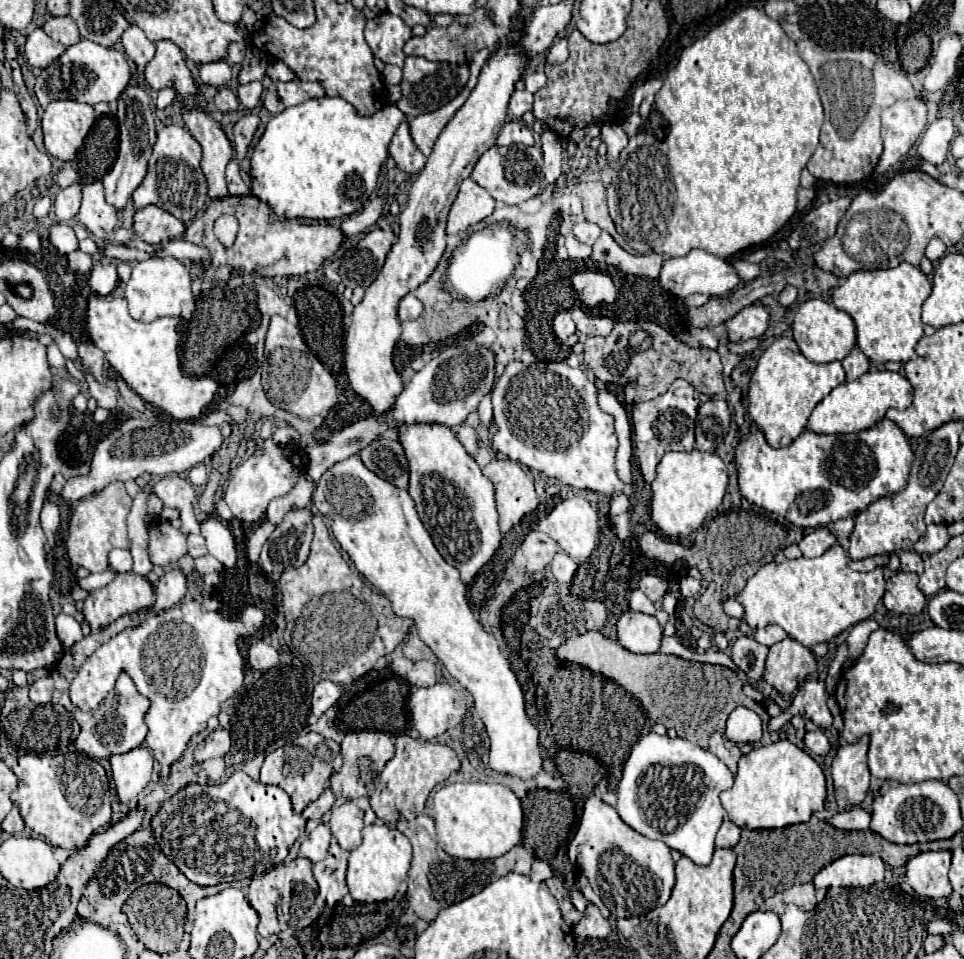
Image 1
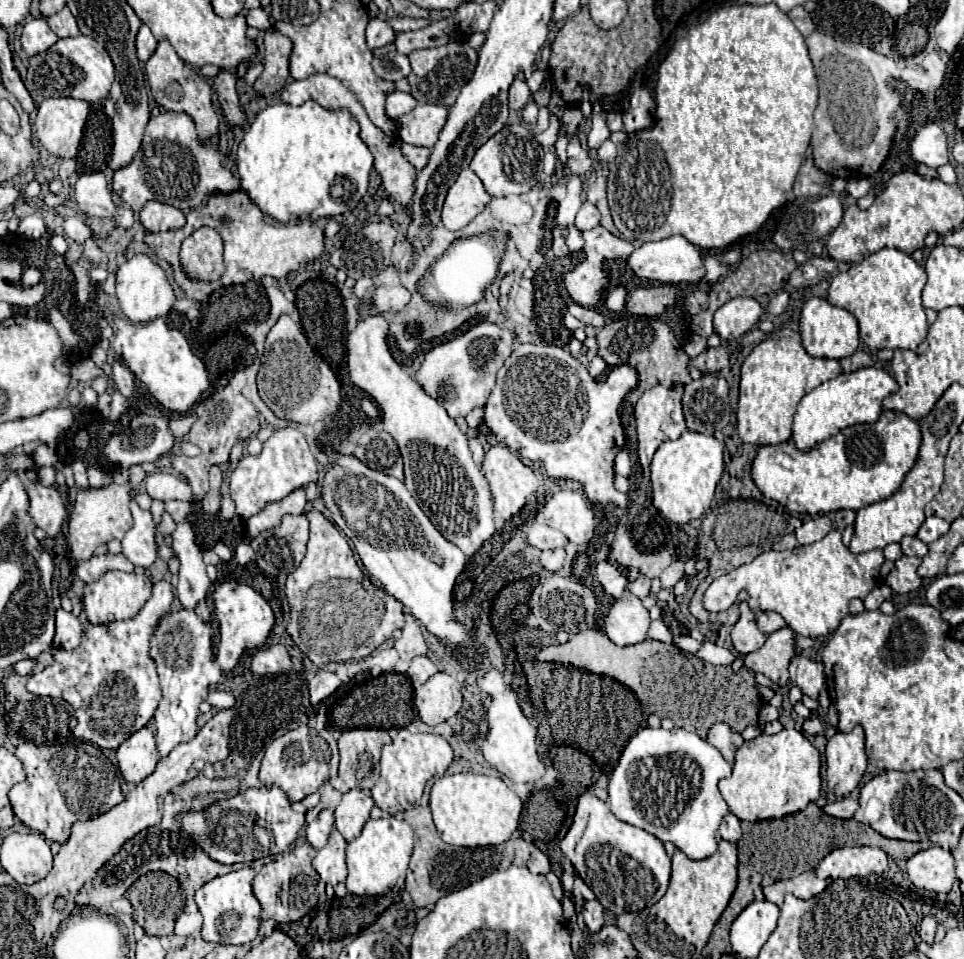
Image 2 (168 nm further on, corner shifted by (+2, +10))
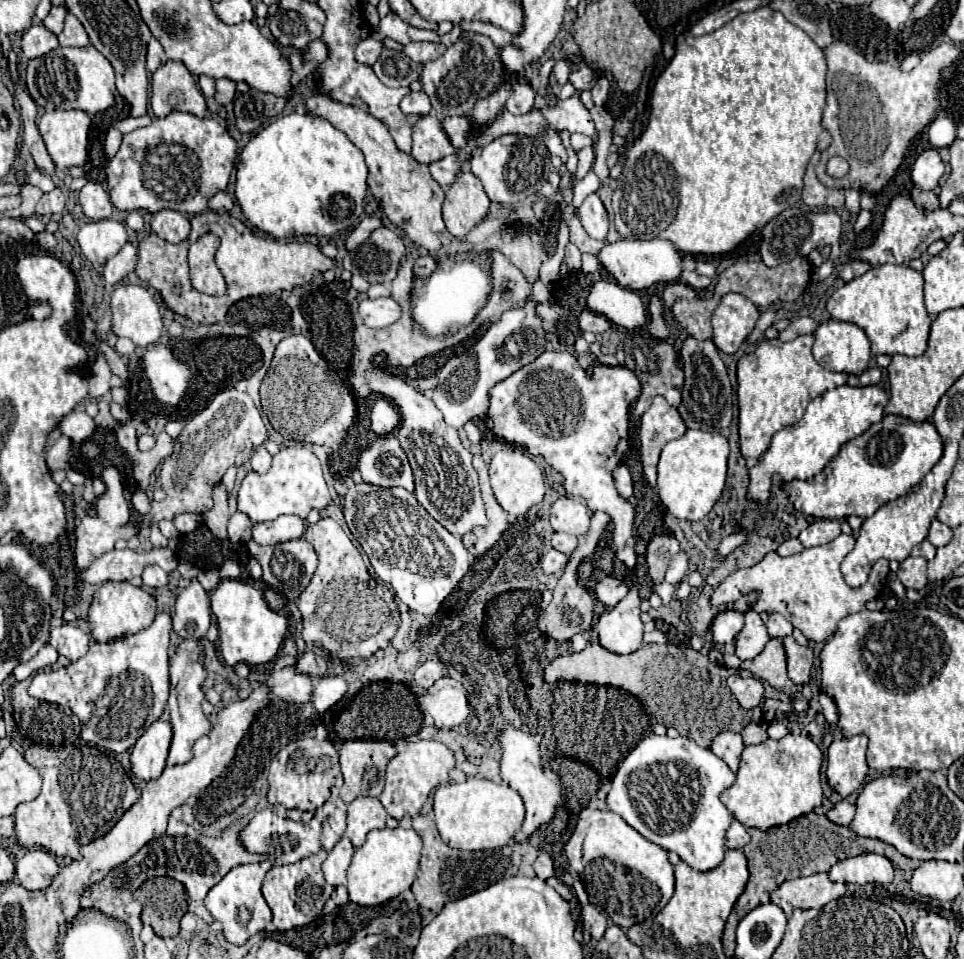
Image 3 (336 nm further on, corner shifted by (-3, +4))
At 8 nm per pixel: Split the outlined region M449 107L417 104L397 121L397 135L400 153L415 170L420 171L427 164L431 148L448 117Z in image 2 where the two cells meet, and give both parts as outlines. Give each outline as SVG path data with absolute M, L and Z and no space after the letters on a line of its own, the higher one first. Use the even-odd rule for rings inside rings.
M417 104L397 121L398 138L413 146L433 148L448 117L449 107Z
M399 139L399 148L405 160L408 160L417 171L424 168L431 154L431 149L423 146L413 146L412 144L407 144L407 142L403 142L401 139Z

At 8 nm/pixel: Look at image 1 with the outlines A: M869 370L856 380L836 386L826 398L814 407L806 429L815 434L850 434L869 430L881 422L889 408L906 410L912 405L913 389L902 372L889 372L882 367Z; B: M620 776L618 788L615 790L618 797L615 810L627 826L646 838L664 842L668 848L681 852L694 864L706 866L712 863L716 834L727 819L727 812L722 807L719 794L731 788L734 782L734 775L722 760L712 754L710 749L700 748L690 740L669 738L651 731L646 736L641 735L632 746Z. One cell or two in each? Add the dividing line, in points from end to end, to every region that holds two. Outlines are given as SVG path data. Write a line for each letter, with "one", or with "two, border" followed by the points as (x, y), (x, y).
A: one
B: one

